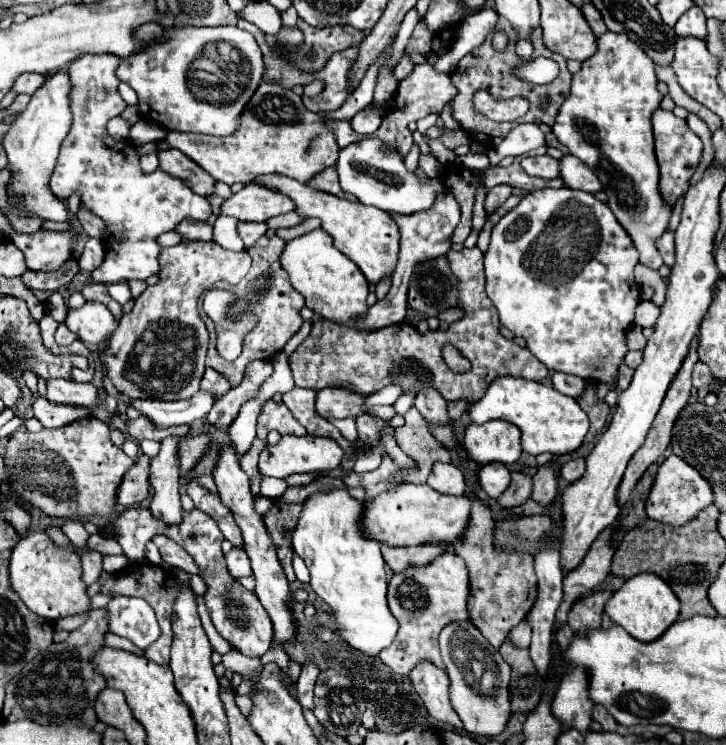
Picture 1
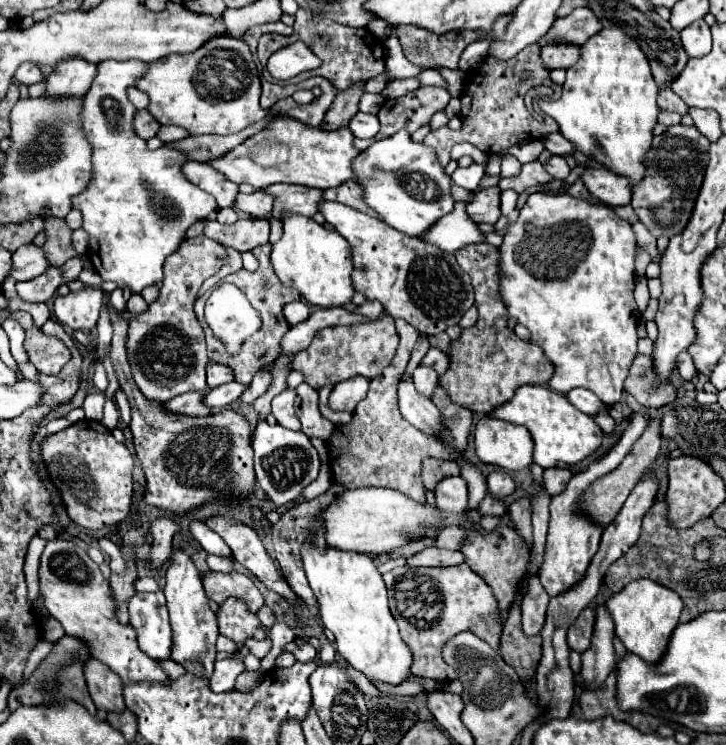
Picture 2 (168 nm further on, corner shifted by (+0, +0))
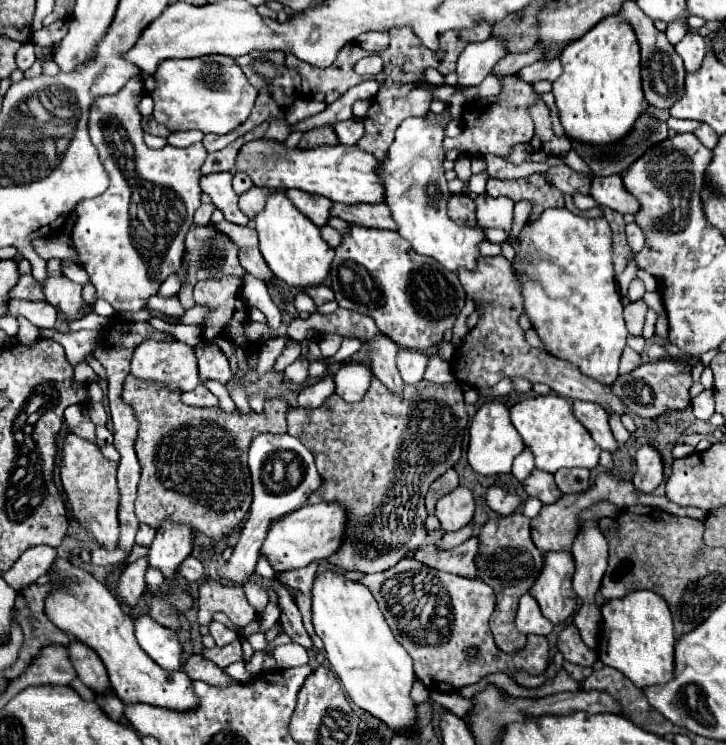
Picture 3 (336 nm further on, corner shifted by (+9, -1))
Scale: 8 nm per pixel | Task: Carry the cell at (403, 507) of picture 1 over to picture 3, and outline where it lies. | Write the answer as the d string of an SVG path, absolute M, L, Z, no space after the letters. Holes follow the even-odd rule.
M320 502L320 504L306 504L300 510L276 520L268 528L268 536L262 544L262 552L266 554L268 562L276 572L296 570L314 560L324 560L336 554L344 542L344 528L348 526L348 510L340 506L340 502Z

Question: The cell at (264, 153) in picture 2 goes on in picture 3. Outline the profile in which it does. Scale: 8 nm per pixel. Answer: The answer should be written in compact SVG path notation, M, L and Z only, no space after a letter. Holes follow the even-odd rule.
M266 138L246 142L236 156L236 172L246 172L254 186L268 188L298 188L310 194L326 196L334 202L382 202L384 190L376 178L376 158L358 146L314 146L308 150L286 148L284 142L272 142Z

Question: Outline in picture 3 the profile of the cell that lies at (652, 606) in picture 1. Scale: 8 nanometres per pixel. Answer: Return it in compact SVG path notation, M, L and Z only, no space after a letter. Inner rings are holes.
M652 590L630 592L624 598L608 600L602 606L602 640L604 650L600 652L600 660L606 666L618 668L624 676L628 676L638 688L646 688L652 684L666 684L672 678L674 670L674 626L668 604L660 594L652 594Z

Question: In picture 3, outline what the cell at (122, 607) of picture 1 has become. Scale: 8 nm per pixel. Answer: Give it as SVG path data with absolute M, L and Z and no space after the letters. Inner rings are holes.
M140 614L134 618L134 632L140 648L164 670L180 670L182 646L176 634L154 622L150 614Z

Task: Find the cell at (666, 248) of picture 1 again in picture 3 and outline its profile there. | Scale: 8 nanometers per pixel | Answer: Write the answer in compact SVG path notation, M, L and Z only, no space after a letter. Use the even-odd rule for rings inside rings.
M626 224L626 238L628 238L628 244L632 248L632 252L640 252L642 246L644 246L644 234L642 230L636 226L636 224Z

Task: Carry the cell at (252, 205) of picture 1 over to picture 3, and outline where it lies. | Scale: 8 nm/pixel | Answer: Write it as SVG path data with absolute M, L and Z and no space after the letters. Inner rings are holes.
M286 190L284 194L316 226L324 226L326 224L328 216L330 216L330 206L332 206L332 202L328 198L316 196L316 194L308 194L308 192L302 192L302 190Z

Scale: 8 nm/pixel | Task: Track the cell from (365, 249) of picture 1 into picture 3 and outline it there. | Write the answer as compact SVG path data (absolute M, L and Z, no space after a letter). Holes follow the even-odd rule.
M350 224L330 270L330 286L342 308L374 318L378 330L408 348L430 348L454 326L466 304L458 274L444 270L440 262L420 256L394 230L372 230Z

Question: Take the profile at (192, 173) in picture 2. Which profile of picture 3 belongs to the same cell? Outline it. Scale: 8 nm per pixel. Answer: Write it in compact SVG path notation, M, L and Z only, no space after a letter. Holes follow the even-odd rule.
M216 172L200 178L200 188L212 198L212 204L222 210L224 218L232 224L248 224L248 218L238 208L238 194L232 190L232 174Z

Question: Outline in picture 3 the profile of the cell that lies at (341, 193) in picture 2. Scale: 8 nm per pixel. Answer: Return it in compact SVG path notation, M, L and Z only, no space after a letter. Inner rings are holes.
M332 202L332 216L338 216L350 224L398 230L396 222L390 216L388 206L382 202L380 204L356 204L356 206L344 206L338 202Z

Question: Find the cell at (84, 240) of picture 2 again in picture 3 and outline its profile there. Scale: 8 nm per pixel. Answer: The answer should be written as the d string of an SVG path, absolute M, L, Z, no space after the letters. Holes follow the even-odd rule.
M58 258L48 260L48 280L44 284L46 302L50 302L56 310L60 310L68 320L82 318L84 300L82 300L82 286L74 284L60 272L62 262Z

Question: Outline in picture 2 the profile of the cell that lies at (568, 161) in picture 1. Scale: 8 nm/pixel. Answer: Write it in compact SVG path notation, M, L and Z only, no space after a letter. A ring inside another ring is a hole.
M591 167L581 175L581 179L591 195L601 199L609 207L621 207L631 203L631 183L627 177L621 177L609 169Z

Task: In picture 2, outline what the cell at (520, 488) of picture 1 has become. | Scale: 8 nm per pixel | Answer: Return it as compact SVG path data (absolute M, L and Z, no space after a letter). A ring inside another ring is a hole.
M487 495L479 505L477 505L477 511L481 513L481 515L503 515L505 513L505 505L501 503L501 501L497 501L497 499L493 499L491 495Z

